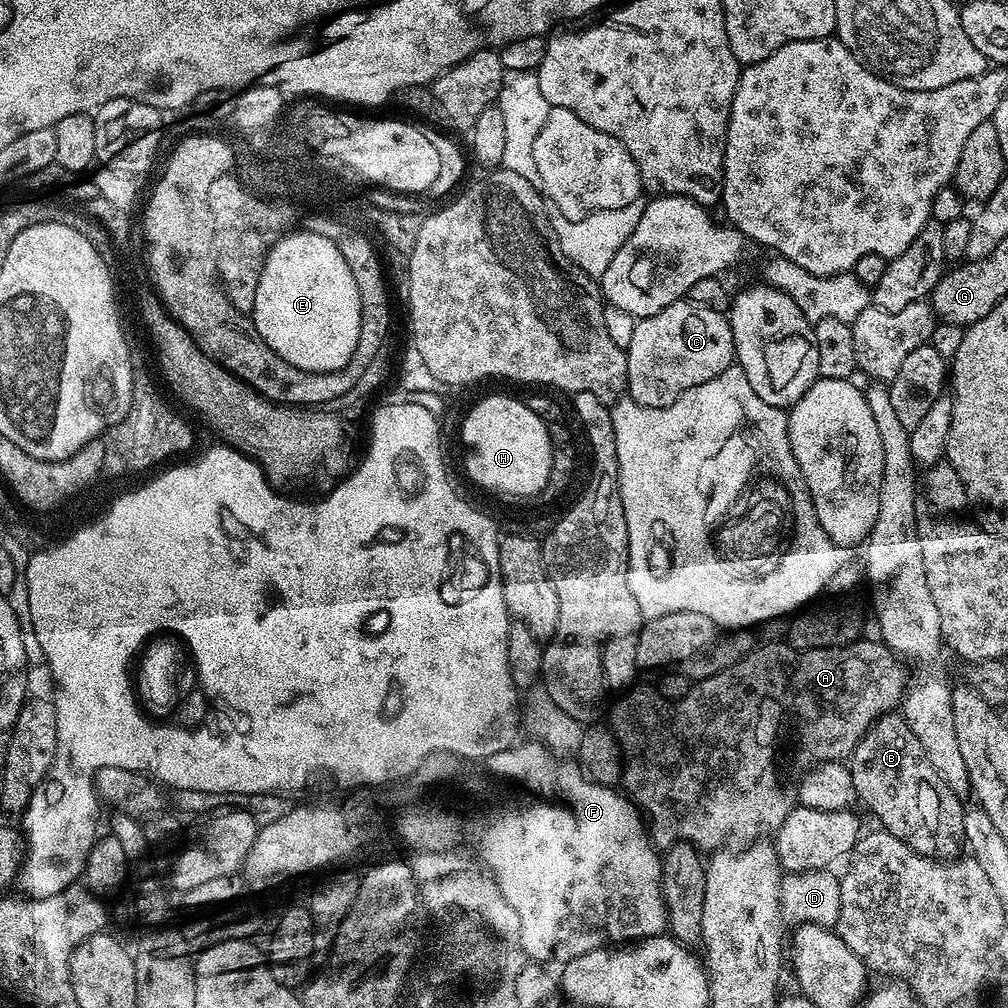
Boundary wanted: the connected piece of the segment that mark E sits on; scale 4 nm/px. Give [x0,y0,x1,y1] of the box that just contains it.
[250,232,359,372]

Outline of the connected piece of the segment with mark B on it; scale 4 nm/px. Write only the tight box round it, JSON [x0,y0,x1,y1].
[850,715,965,860]

